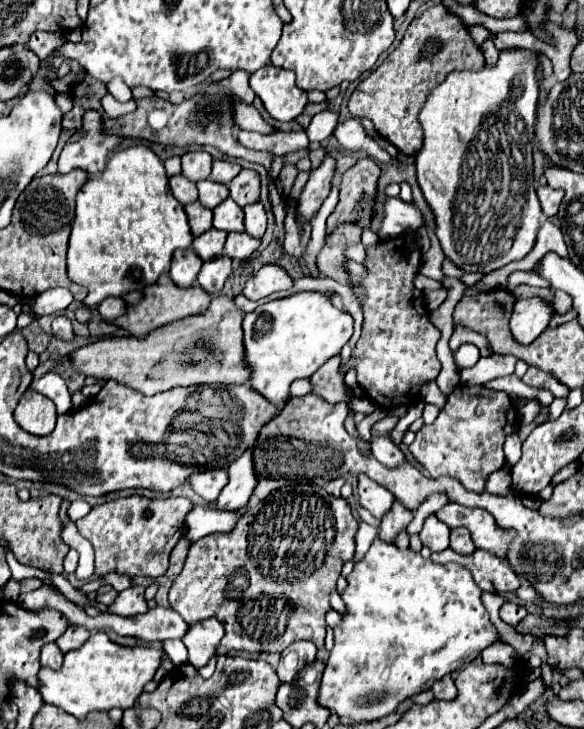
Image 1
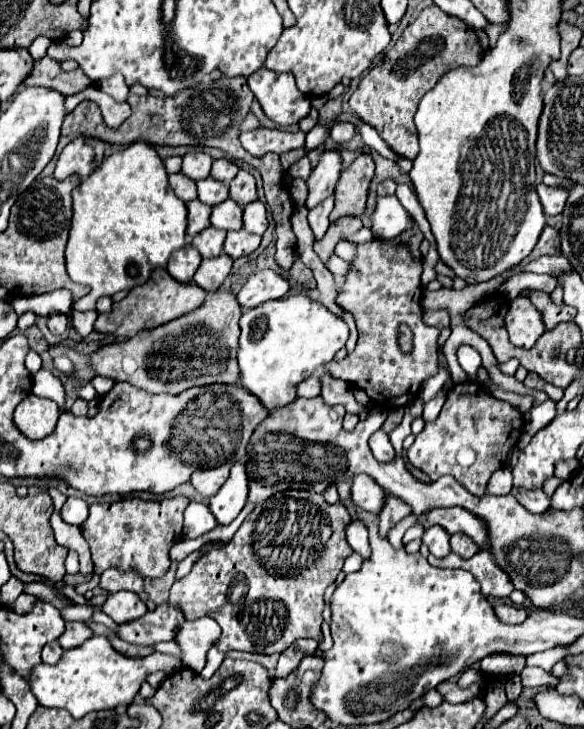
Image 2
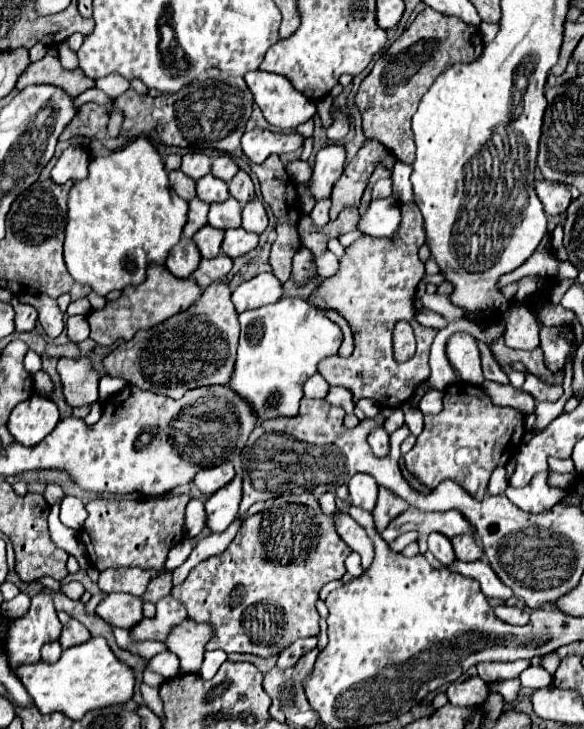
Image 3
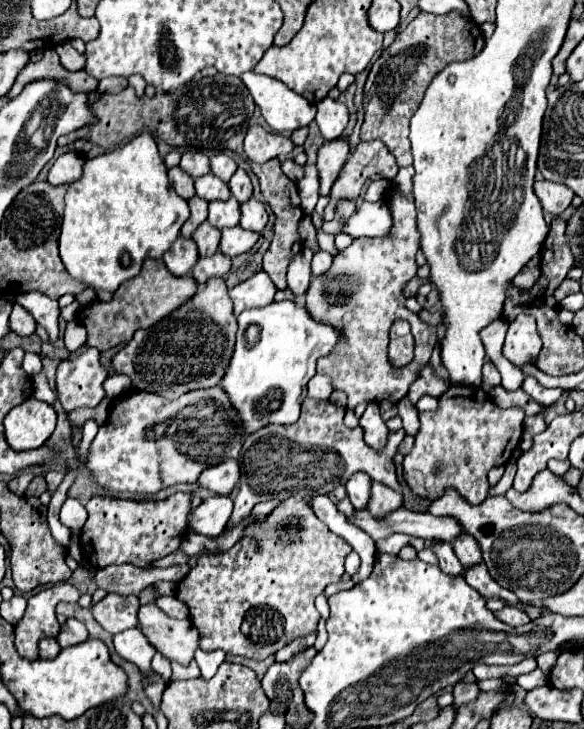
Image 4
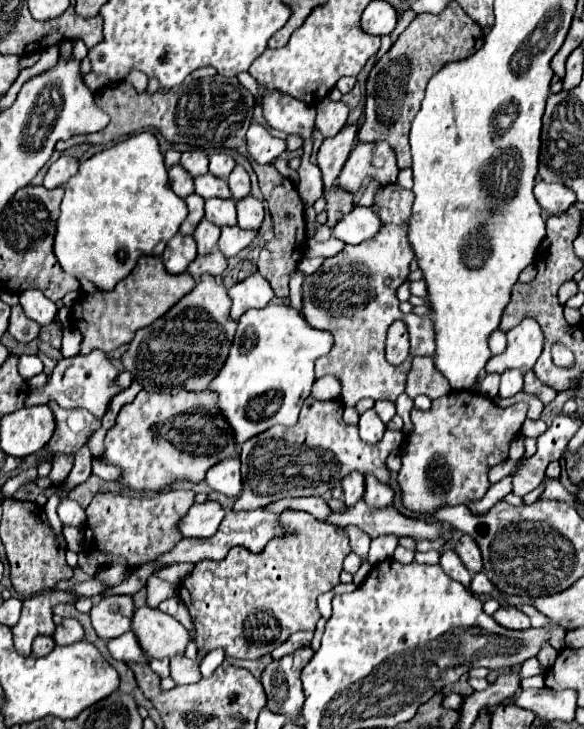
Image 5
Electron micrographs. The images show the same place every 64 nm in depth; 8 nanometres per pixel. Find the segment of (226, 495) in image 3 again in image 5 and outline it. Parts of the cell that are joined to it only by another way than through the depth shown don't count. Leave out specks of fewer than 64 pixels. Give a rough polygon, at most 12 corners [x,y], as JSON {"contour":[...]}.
{"contour":[[206,500],[180,522],[184,538],[216,534],[226,508]]}

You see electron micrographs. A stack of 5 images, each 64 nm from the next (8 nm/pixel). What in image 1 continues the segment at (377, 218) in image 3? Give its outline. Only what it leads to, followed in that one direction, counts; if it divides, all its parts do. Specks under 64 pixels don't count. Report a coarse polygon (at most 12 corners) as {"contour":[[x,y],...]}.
{"contour":[[388,198],[380,240],[418,230],[424,216],[414,202]]}

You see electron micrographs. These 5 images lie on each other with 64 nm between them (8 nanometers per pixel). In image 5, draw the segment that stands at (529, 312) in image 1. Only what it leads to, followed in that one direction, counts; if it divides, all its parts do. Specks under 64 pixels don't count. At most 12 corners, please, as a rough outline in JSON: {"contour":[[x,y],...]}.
{"contour":[[534,318],[508,330],[508,346],[484,372],[532,370],[544,346]]}

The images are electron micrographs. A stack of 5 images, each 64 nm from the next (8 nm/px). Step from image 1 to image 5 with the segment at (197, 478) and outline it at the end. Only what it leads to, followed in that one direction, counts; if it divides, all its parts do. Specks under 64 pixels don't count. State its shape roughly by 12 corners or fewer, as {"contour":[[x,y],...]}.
{"contour":[[226,458],[204,482],[226,496],[242,490],[240,460]]}

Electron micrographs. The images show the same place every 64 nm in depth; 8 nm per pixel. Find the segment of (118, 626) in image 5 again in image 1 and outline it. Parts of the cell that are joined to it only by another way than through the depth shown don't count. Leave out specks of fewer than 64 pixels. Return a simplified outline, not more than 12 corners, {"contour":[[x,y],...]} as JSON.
{"contour":[[144,586],[122,590],[108,612],[120,616],[144,614]]}

